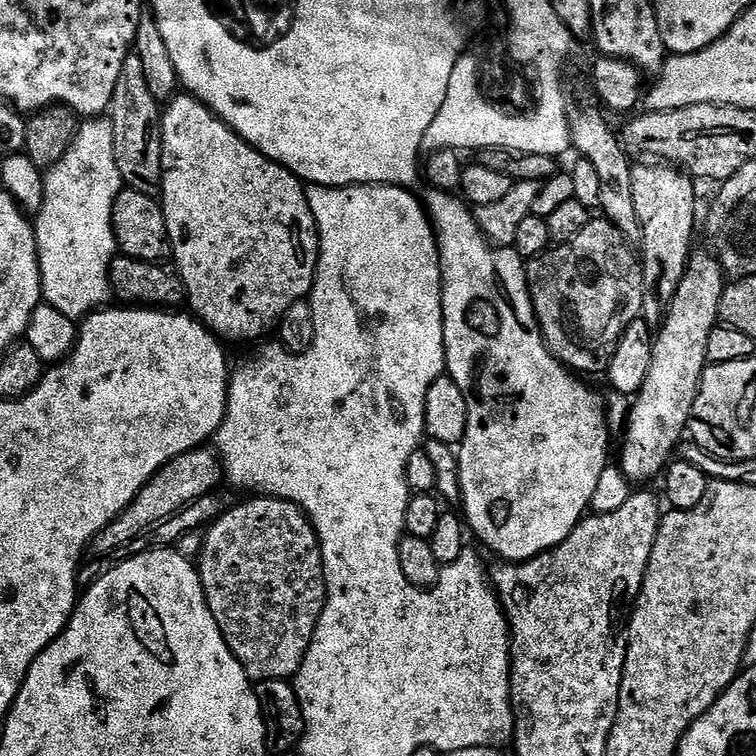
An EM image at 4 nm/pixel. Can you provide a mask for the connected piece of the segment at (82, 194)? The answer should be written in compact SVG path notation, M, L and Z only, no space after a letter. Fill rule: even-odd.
M88 118L76 129L76 137L53 168L43 173L44 201L42 210L35 213L36 253L40 259L40 290L43 303L54 310L66 314L77 322L90 312L97 311L109 303L110 285L108 271L118 255L112 211L118 194L122 191L122 181L118 166L114 162L114 134L112 121L108 118Z

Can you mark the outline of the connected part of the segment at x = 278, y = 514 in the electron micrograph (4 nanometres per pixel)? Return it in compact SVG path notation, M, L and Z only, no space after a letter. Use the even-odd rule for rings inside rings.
M263 494L248 498L237 508L229 507L214 523L207 525L203 533L198 571L210 614L214 614L222 638L226 638L248 677L254 682L291 681L306 658L318 618L328 601L320 539L308 515L294 502L275 500L273 496Z

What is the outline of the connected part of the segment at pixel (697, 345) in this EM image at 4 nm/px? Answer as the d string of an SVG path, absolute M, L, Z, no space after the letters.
M693 251L688 257L688 268L678 286L678 294L674 294L674 302L654 336L650 374L646 374L642 390L630 404L618 467L636 486L643 485L640 484L643 480L655 476L657 479L673 459L672 451L679 446L680 439L686 436L688 419L700 389L700 375L706 367L706 341L718 327L726 277L711 251L703 251Z

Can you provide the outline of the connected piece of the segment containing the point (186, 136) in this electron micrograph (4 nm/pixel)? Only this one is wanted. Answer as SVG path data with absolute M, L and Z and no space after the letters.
M177 94L167 101L160 117L160 141L162 142L162 182L160 196L166 218L168 240L172 243L171 259L180 273L184 283L184 294L187 307L194 313L197 320L207 324L211 332L228 340L256 340L268 331L275 329L280 319L294 306L294 302L305 299L311 293L312 283L316 280L316 263L320 257L320 235L316 233L316 219L308 205L308 193L305 185L290 170L281 164L268 160L259 150L249 146L243 138L224 121L218 119L211 110L191 94Z

